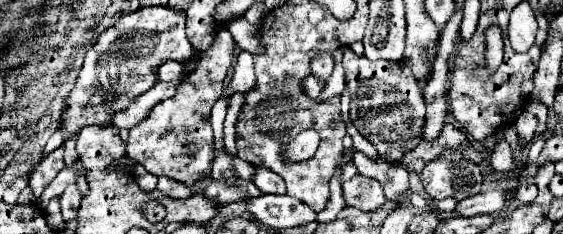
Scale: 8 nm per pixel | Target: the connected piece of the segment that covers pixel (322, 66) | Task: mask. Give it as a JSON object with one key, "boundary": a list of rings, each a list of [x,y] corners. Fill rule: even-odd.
{"boundary":[[[315,54],[313,62],[311,62],[311,70],[321,82],[327,82],[329,74],[333,72],[333,58],[331,58],[331,54]]]}

